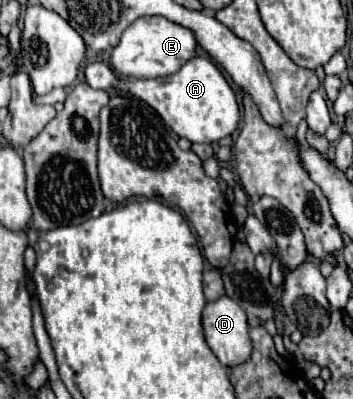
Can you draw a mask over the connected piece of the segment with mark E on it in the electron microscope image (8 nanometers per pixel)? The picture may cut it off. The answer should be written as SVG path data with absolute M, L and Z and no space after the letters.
M142 16L124 30L118 46L112 50L112 68L124 78L166 78L178 72L194 54L196 36L192 30L162 16Z

